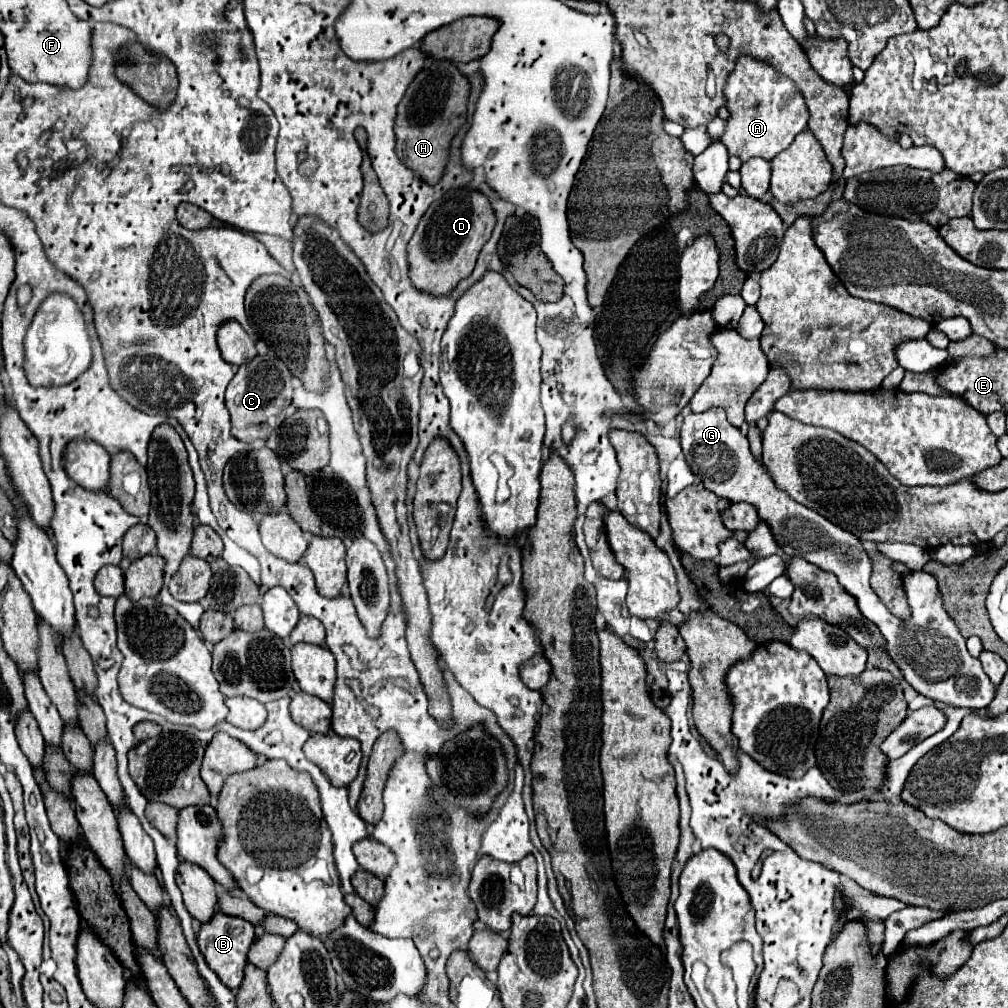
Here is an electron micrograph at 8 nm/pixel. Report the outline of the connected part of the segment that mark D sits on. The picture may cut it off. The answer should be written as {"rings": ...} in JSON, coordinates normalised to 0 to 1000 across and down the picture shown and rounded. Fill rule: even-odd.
{"rings":[[[443,189],[438,201],[428,201],[404,243],[406,277],[412,283],[412,287],[428,291],[432,295],[447,293],[455,279],[467,273],[473,253],[487,235],[489,225],[491,211],[485,203],[485,197],[475,189]]]}

